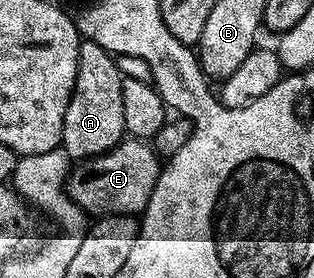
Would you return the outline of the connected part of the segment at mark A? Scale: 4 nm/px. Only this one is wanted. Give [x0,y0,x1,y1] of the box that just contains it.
[60,40,125,158]

